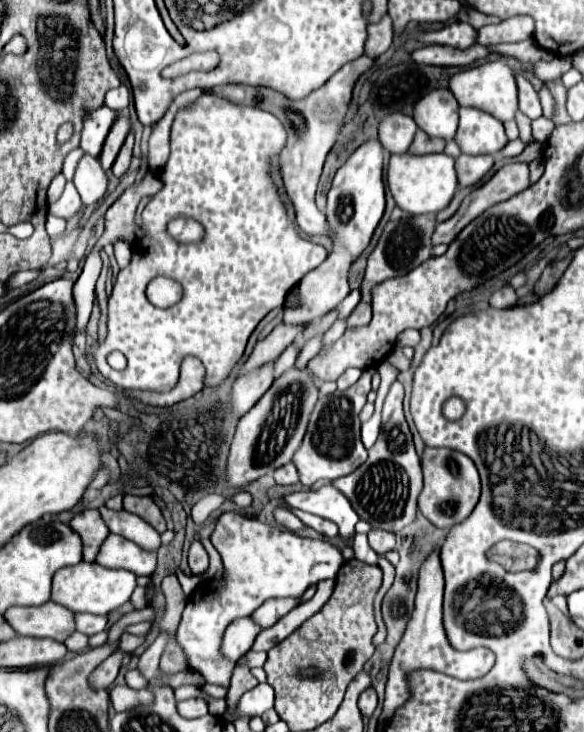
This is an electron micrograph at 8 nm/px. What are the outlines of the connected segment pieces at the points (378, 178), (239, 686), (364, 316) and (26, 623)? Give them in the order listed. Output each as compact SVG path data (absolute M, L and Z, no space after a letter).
M371 139L363 143L335 173L333 185L327 193L327 209L325 217L329 223L329 231L333 231L331 255L313 271L309 271L301 283L295 287L297 291L297 307L283 307L283 321L293 325L311 323L315 317L323 317L331 309L335 309L347 295L349 283L347 273L351 263L367 249L373 231L377 229L385 211L385 187L383 187L383 147L379 139Z
M237 665L235 671L233 671L233 677L231 677L231 685L229 685L229 691L227 691L227 713L233 713L237 711L237 699L241 699L241 695L251 689L253 685L257 685L259 681L251 675L251 671L247 667L241 667Z
M361 301L361 303L355 307L355 311L349 315L349 327L367 325L369 321L371 321L371 305Z
M53 601L39 607L9 607L7 623L25 637L49 637L65 641L75 631L75 617L63 605Z

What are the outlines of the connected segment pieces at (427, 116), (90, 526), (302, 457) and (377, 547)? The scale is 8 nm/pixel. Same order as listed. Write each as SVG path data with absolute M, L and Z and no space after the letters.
M435 89L413 105L413 119L431 137L451 141L457 131L457 99L449 89Z
M87 509L83 513L77 513L71 519L69 527L73 527L73 531L77 531L77 535L81 535L81 541L83 541L83 561L95 561L101 543L109 535L109 529L103 523L99 511L97 509Z
M365 369L355 385L345 391L335 391L331 395L321 395L309 421L309 429L297 453L293 455L293 463L299 471L301 483L305 487L313 485L313 479L337 479L343 477L345 471L355 471L367 459L367 449L359 437L359 413L367 403L367 393L371 391L371 375L373 369Z
M371 529L371 531L367 533L367 537L369 537L369 545L371 545L371 549L373 549L375 553L379 553L379 555L383 555L383 553L395 549L395 535L389 533L389 531Z

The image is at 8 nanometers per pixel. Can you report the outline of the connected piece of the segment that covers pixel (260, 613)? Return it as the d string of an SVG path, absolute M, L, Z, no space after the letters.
M287 597L287 599L269 599L265 601L255 613L253 613L253 619L265 629L265 627L271 627L273 623L277 623L283 615L287 615L293 607L297 607L301 603L301 599L293 599L293 597Z

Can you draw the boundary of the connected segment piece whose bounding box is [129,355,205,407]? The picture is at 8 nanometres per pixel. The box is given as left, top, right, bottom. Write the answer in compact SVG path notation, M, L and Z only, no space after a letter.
M189 355L181 363L179 383L175 389L171 389L165 395L151 395L151 393L129 393L129 395L149 405L159 405L159 407L175 405L183 399L189 399L193 393L199 393L203 389L203 377L205 377L203 363L197 357Z

